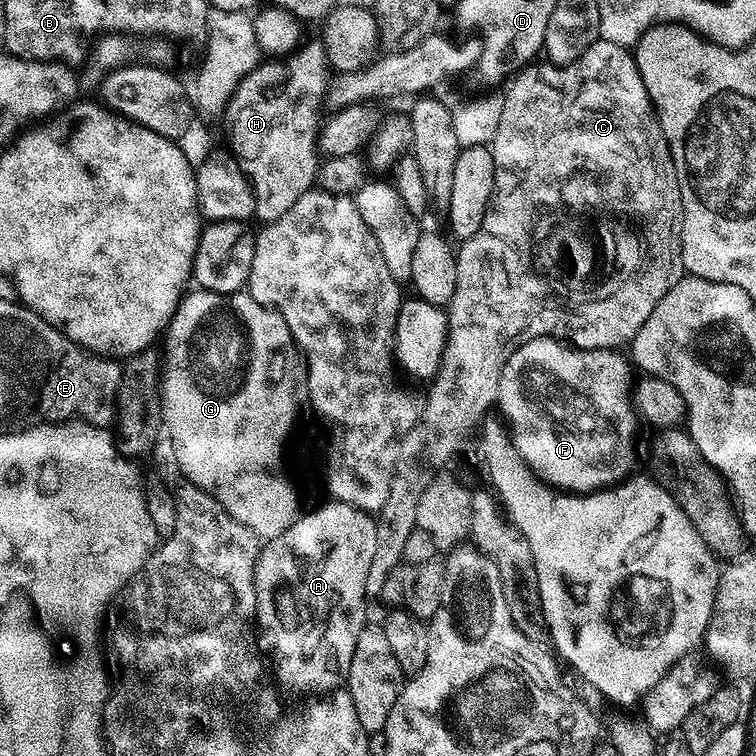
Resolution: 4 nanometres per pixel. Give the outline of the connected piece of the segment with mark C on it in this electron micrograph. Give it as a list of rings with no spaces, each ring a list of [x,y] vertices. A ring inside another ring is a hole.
[[[597,38],[592,45],[587,48],[584,53],[577,58],[574,62],[570,62],[569,64],[562,64],[562,65],[555,65],[551,62],[543,62],[544,64],[540,64],[541,62],[532,62],[527,66],[519,69],[511,77],[512,85],[508,88],[508,93],[503,93],[502,96],[502,114],[498,118],[498,130],[494,134],[494,138],[492,139],[492,143],[490,145],[492,149],[492,157],[494,158],[494,190],[492,191],[492,207],[486,210],[486,218],[482,218],[482,226],[478,230],[478,234],[474,234],[474,238],[470,238],[469,240],[463,241],[459,245],[458,251],[455,253],[456,264],[457,264],[457,285],[454,286],[454,294],[452,296],[452,300],[446,305],[446,311],[448,313],[448,340],[444,343],[444,353],[442,354],[442,362],[440,363],[440,370],[436,374],[435,378],[431,381],[430,387],[432,389],[428,392],[428,400],[427,396],[426,399],[423,401],[422,409],[419,414],[418,419],[416,419],[415,426],[408,430],[404,435],[400,437],[397,441],[396,445],[396,454],[395,454],[395,473],[391,476],[390,482],[390,493],[389,497],[386,498],[386,505],[380,509],[378,513],[379,520],[376,523],[376,530],[375,530],[375,546],[374,546],[374,555],[371,558],[370,562],[370,570],[367,572],[367,578],[362,582],[362,588],[365,592],[365,595],[373,596],[373,598],[379,597],[379,594],[382,590],[382,586],[385,585],[386,578],[389,577],[390,570],[394,569],[403,561],[403,555],[405,550],[406,540],[409,538],[409,534],[412,533],[413,529],[417,527],[417,520],[419,517],[418,512],[418,505],[420,503],[420,495],[421,491],[417,488],[417,486],[422,482],[425,481],[430,475],[438,472],[438,467],[435,466],[432,460],[430,460],[428,447],[430,442],[432,442],[432,438],[434,438],[434,434],[436,434],[436,428],[442,424],[450,424],[452,426],[452,430],[454,430],[454,426],[462,426],[462,424],[466,424],[466,420],[470,422],[470,414],[468,414],[468,418],[464,418],[462,416],[462,412],[480,412],[476,416],[476,420],[481,423],[485,417],[489,415],[490,406],[496,404],[496,395],[498,394],[498,386],[500,385],[500,372],[506,366],[506,362],[510,358],[510,354],[514,354],[517,352],[522,345],[526,342],[530,342],[534,338],[538,338],[539,336],[550,336],[553,338],[559,338],[565,342],[573,342],[577,347],[580,348],[611,348],[613,350],[620,350],[623,349],[625,346],[631,345],[632,339],[638,334],[638,330],[642,330],[642,322],[646,322],[646,318],[650,318],[650,314],[652,313],[652,307],[661,300],[662,297],[667,294],[673,286],[675,286],[681,278],[686,275],[684,270],[684,263],[680,258],[680,245],[677,240],[677,232],[678,232],[678,225],[680,223],[681,218],[681,210],[680,210],[680,191],[678,190],[678,178],[676,177],[676,171],[674,170],[674,162],[672,161],[672,155],[670,154],[670,150],[668,149],[668,143],[664,141],[664,135],[660,133],[660,124],[656,120],[656,109],[652,107],[652,100],[648,96],[648,91],[646,90],[646,86],[642,82],[642,78],[640,77],[640,71],[638,70],[638,66],[636,65],[636,57],[633,55],[631,51],[627,47],[622,45],[615,45],[614,42],[608,42],[601,38]]]

